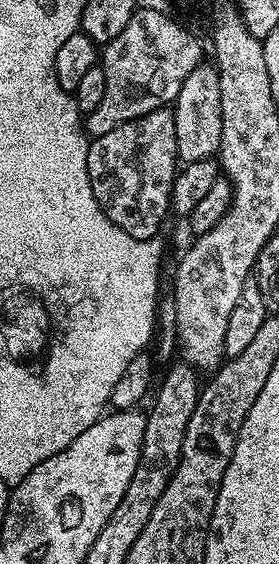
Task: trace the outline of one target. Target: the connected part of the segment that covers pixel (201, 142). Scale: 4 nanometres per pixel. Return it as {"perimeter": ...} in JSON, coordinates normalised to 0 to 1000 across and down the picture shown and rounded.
{"perimeter":[[[760,112],[706,115],[656,145],[631,177],[613,186],[627,209],[627,259],[652,293],[717,284],[760,284],[789,271],[799,245],[799,202],[785,181],[785,131]]]}

